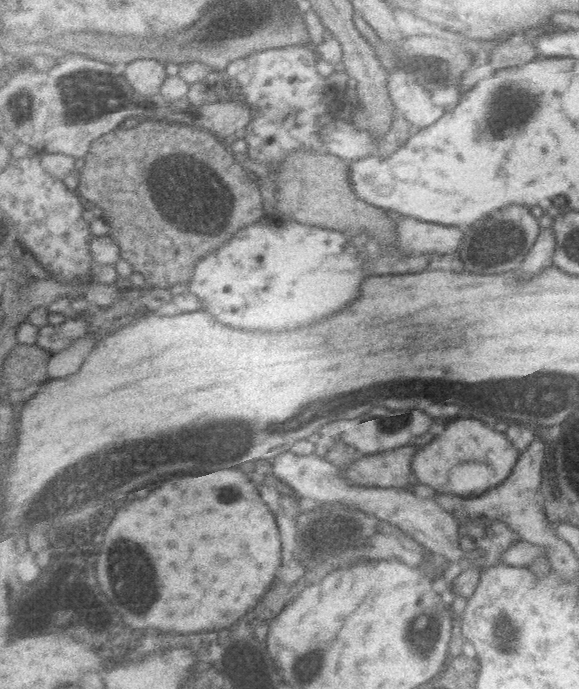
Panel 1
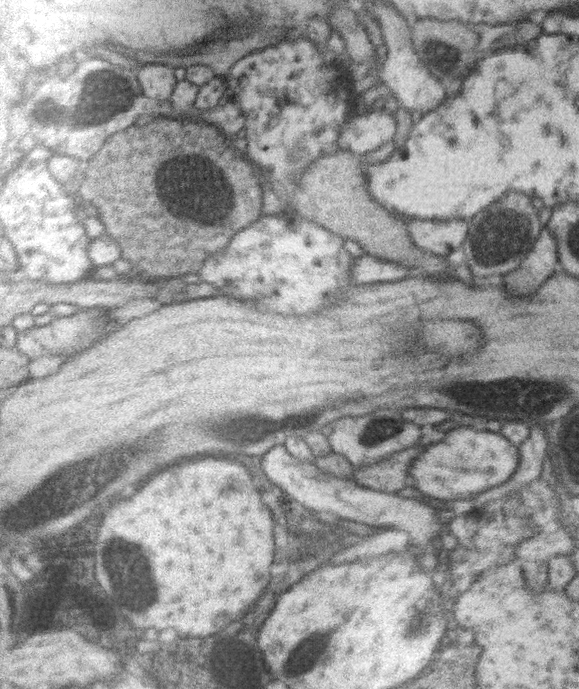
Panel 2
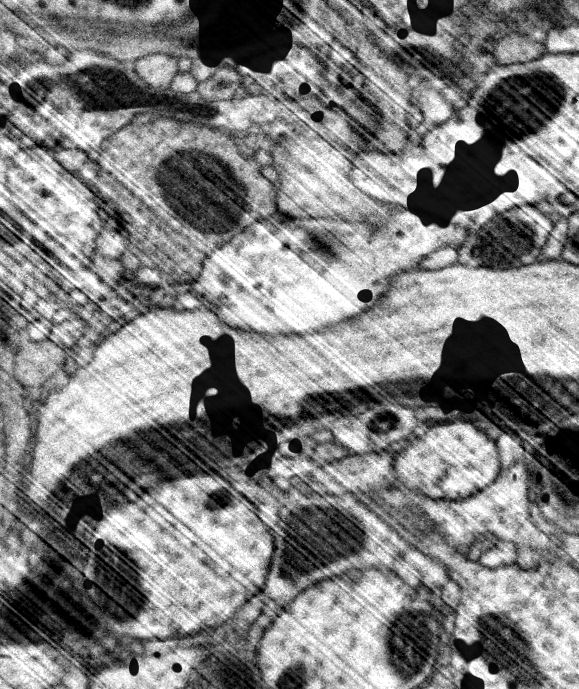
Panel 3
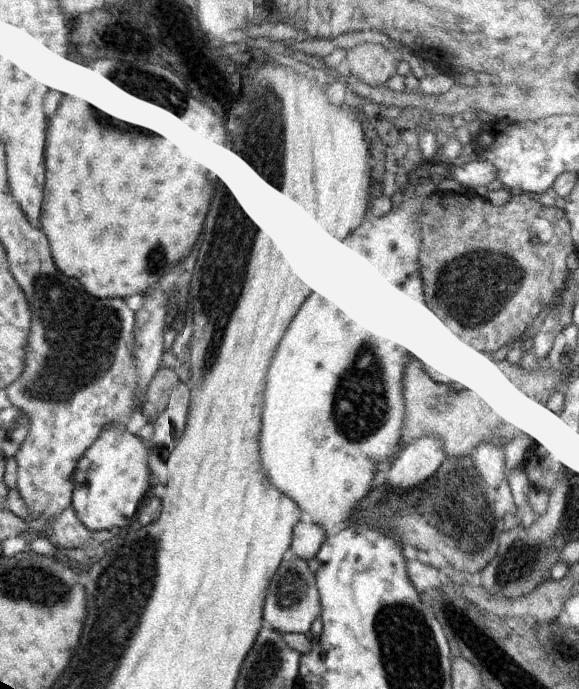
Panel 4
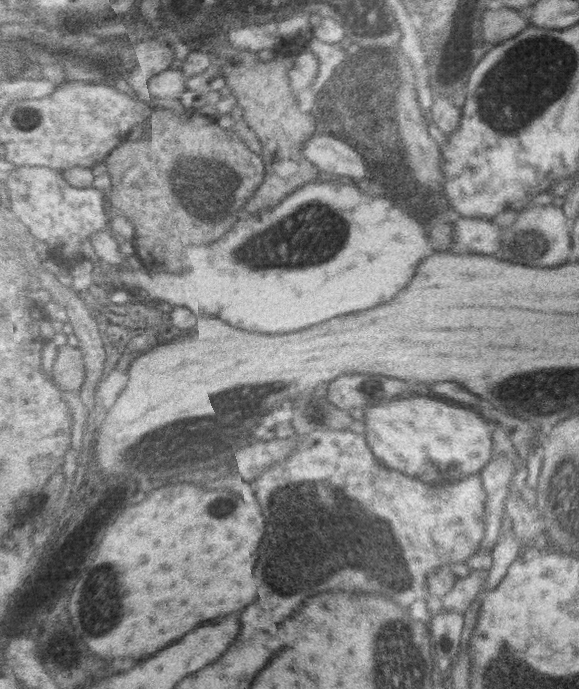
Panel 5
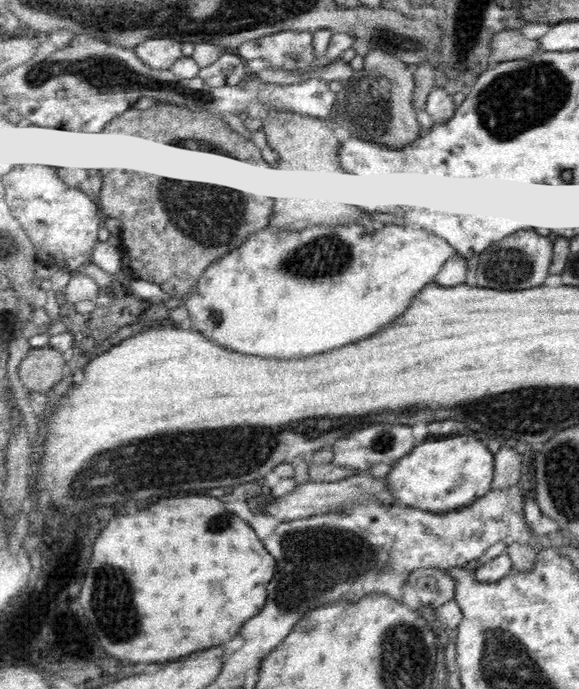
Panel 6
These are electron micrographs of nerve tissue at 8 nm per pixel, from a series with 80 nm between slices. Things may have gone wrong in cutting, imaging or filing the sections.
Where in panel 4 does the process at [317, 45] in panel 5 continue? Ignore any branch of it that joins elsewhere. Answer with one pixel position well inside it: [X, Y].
[489, 460]

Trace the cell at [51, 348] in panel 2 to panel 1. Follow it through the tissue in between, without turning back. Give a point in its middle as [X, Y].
[55, 339]

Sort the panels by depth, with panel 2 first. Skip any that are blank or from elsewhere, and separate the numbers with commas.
2, 1, 3, 6, 4, 5

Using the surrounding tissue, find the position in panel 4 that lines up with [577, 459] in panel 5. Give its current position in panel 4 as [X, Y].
[42, 599]

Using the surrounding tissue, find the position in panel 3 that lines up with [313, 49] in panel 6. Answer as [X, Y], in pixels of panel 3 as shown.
[312, 65]

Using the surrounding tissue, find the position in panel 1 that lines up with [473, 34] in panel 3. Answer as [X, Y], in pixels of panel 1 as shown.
[463, 38]

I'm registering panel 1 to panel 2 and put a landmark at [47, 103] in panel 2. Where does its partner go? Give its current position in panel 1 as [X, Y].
[25, 105]

